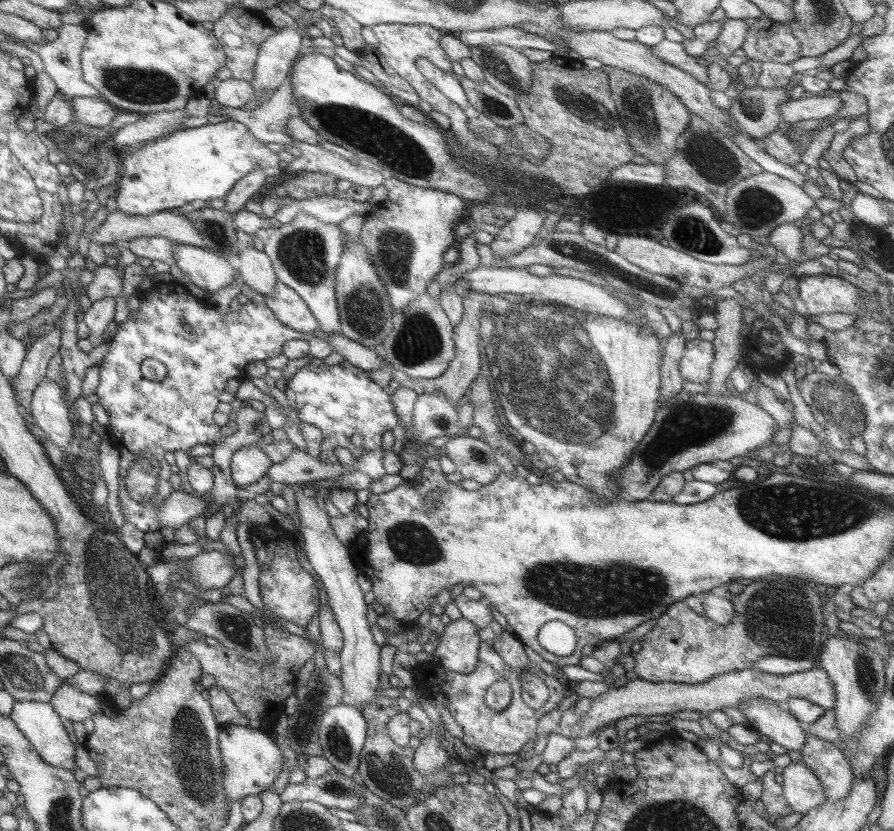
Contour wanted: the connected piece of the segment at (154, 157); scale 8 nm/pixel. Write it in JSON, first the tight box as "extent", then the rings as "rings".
{"extent":[115,120,281,216],"rings":[[[217,120],[217,124],[209,122],[197,128],[177,130],[163,140],[157,140],[153,144],[139,148],[137,152],[129,154],[123,160],[123,164],[119,166],[119,176],[115,180],[117,182],[117,192],[115,192],[117,212],[125,216],[151,216],[155,212],[183,208],[193,200],[203,200],[209,204],[211,198],[225,198],[227,192],[235,186],[235,182],[253,170],[259,170],[265,176],[279,176],[281,170],[279,170],[277,156],[279,154],[271,152],[267,146],[257,142],[239,122],[233,122],[233,120]]]}

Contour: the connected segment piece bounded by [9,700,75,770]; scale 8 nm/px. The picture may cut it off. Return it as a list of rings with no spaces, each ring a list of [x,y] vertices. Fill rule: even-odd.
[[[15,702],[9,718],[13,720],[13,724],[21,730],[21,734],[31,742],[33,750],[51,766],[59,766],[65,770],[75,770],[73,766],[73,740],[67,736],[59,716],[53,712],[51,704],[41,704],[41,702]]]

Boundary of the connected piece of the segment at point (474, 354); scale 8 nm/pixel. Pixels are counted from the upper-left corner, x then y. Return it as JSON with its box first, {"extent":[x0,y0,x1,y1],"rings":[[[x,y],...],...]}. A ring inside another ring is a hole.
{"extent":[415,292,489,408],"rings":[[[469,292],[469,296],[467,298],[461,298],[461,306],[463,306],[463,318],[461,318],[461,322],[453,328],[453,342],[455,342],[455,356],[453,356],[453,360],[449,362],[449,366],[445,368],[445,372],[441,374],[441,376],[437,376],[437,378],[433,378],[433,380],[421,380],[421,378],[417,378],[415,382],[423,388],[423,392],[425,394],[439,394],[439,396],[443,396],[443,398],[447,398],[449,402],[451,402],[451,406],[453,408],[457,408],[461,402],[461,398],[465,396],[465,392],[467,392],[467,388],[471,386],[471,382],[479,376],[479,370],[481,370],[481,358],[479,358],[479,350],[477,350],[477,346],[479,346],[479,316],[489,308],[489,294],[479,294],[479,292]]]}

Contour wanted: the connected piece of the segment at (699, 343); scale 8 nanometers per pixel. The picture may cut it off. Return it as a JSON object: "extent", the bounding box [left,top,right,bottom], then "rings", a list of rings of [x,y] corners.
{"extent":[677,340,713,382],"rings":[[[689,340],[685,342],[685,352],[677,362],[677,372],[685,382],[707,382],[709,364],[713,358],[713,346],[705,340]]]}

